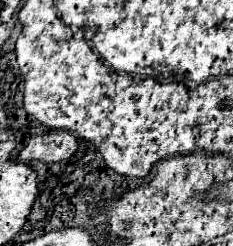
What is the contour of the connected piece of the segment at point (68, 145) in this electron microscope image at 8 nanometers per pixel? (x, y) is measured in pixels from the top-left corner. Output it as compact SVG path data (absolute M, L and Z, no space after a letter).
M46 132L32 136L18 160L42 160L42 162L62 162L68 160L78 148L76 136L70 132Z

